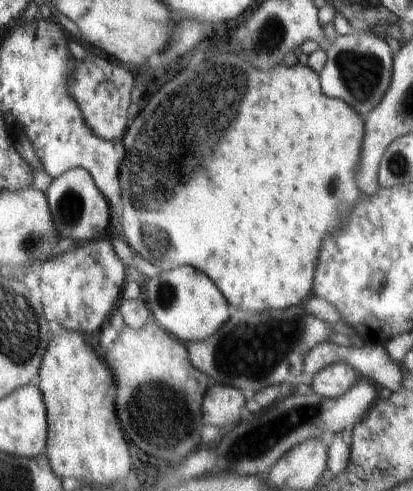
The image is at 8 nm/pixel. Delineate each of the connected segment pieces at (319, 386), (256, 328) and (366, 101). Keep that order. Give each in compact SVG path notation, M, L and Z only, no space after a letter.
M338 362L316 373L311 387L319 396L337 398L348 392L356 380L357 374L351 366Z
M302 305L288 308L287 310L264 310L263 312L251 312L250 310L244 310L244 308L235 308L234 306L229 306L230 309L230 319L221 327L214 332L213 336L208 336L206 341L198 340L198 342L188 342L186 344L188 360L190 360L190 364L196 368L199 372L204 373L208 378L213 378L217 384L232 386L237 390L240 390L243 393L245 401L250 400L256 392L263 390L266 386L270 386L270 384L290 384L295 386L299 379L302 377L302 366L304 366L304 356L312 350L312 348L316 347L316 344L320 344L320 342L328 341L330 338L330 334L332 334L332 326L330 323L324 322L324 320L320 320L320 318L316 318L316 316L309 314L304 310Z
M354 32L351 35L337 35L326 50L327 62L320 72L322 92L330 98L340 98L358 112L363 119L384 98L393 76L393 54L384 38L369 32Z

